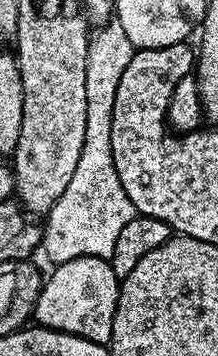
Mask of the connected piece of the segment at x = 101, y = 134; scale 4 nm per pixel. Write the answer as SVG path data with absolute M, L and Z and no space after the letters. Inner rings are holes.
M116 20L99 25L90 35L88 73L84 85L88 96L88 128L84 128L84 149L80 152L75 175L56 204L46 215L42 233L42 252L52 264L60 265L80 257L109 259L120 231L137 214L116 175L112 161L112 104L116 104L116 88L124 68L135 52L132 40Z

